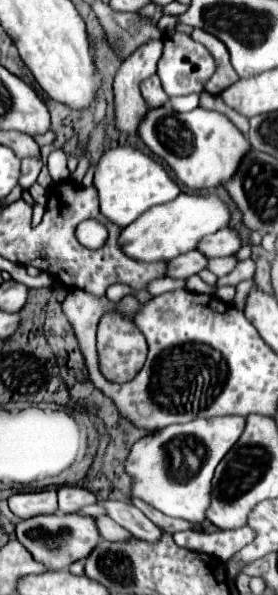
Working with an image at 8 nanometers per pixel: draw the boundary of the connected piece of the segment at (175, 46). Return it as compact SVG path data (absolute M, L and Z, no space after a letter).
M170 30L164 34L164 54L158 62L158 76L162 80L162 88L168 94L168 98L186 96L192 92L202 92L204 84L214 74L214 68L216 68L214 60L202 44L194 42L190 36L180 34L176 30Z

